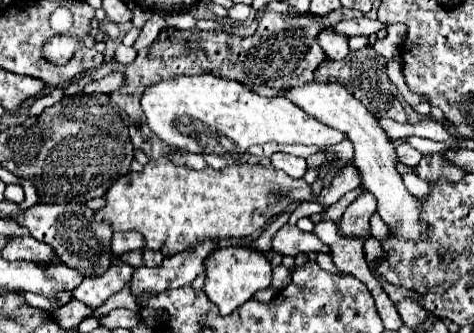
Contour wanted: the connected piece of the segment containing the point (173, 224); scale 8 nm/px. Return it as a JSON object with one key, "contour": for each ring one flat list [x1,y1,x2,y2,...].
{"contour":[[159,157,159,159,151,159,141,173,127,173,123,175,123,179,117,179,113,183,113,187,107,189,107,193,103,195,105,199,105,207,101,207,99,211,95,211,95,223,103,223,107,221,111,225,113,231,139,231,145,237,145,249,151,251,161,251,165,257,173,257,181,251,187,251,203,241,221,241,221,239,241,239,241,237,249,237,255,231,259,231,275,213,283,211,289,203,301,203,301,201,319,201,325,207,337,203,347,191,357,189,361,185,361,171,357,171,355,163,349,163,345,167,341,167,329,185,323,187,319,197,311,195,311,187,305,185,303,179,291,179,289,175,283,175,283,171,263,165,231,165,231,167,223,167,223,169,189,169,183,165,175,165,171,159,167,157]]}

